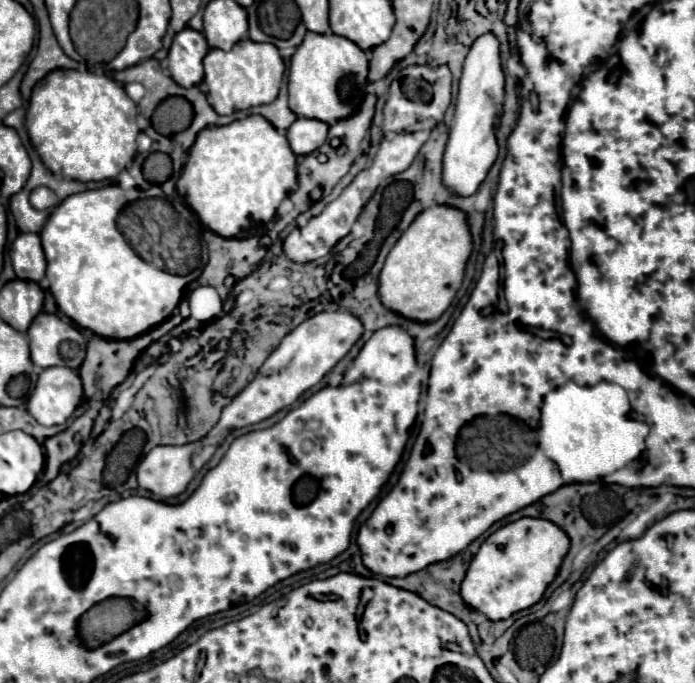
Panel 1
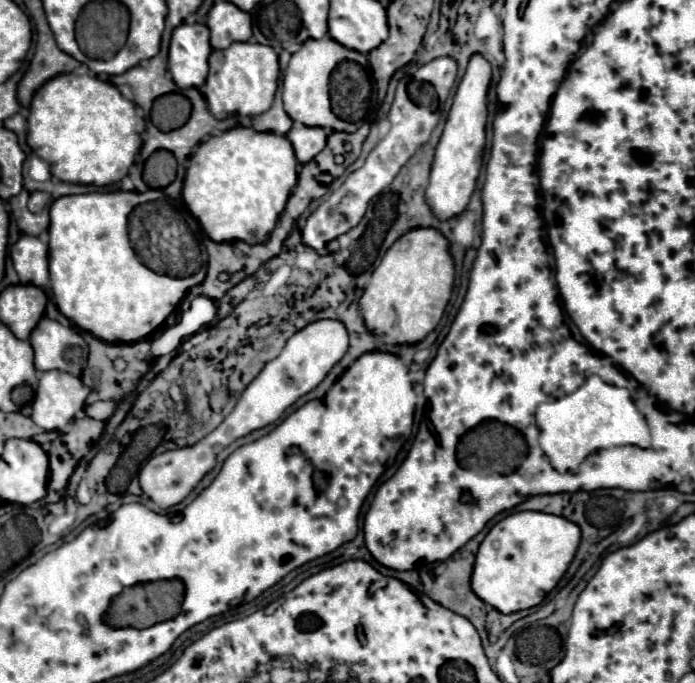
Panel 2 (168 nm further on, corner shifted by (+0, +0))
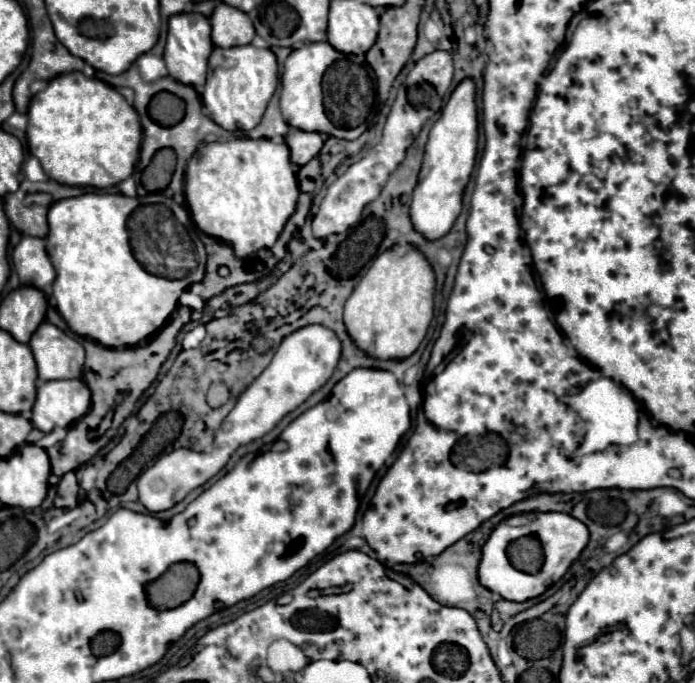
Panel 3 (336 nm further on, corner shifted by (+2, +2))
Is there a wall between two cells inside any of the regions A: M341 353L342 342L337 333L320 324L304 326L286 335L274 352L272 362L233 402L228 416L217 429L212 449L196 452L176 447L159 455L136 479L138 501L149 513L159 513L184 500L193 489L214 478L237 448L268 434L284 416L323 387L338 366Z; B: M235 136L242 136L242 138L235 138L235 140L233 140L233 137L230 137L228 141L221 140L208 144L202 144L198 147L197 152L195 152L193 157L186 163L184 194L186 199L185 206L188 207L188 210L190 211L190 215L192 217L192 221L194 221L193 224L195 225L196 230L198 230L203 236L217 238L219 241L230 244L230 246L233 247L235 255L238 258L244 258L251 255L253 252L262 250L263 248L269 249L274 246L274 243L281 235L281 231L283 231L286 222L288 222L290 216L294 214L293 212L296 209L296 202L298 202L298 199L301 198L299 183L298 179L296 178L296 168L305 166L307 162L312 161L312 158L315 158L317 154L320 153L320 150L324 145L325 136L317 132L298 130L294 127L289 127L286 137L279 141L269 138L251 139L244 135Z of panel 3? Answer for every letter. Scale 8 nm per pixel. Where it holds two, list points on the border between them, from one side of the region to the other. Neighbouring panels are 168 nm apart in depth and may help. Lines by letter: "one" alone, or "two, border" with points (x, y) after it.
A: one
B: two, border (282, 140), (289, 148), (290, 160), (295, 168)

